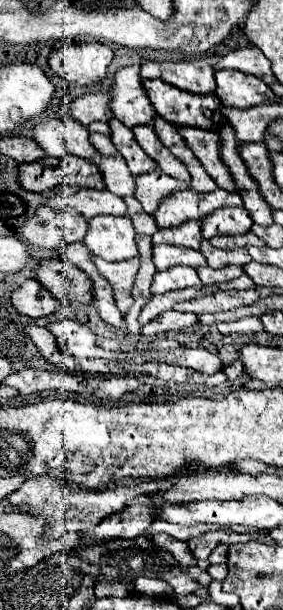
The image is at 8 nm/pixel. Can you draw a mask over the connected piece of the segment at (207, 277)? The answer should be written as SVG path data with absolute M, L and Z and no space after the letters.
M229 265L229 267L223 267L223 269L199 267L197 269L197 275L203 281L203 285L219 285L219 283L225 283L225 281L231 281L231 279L241 277L243 275L243 269L239 269L235 265Z

